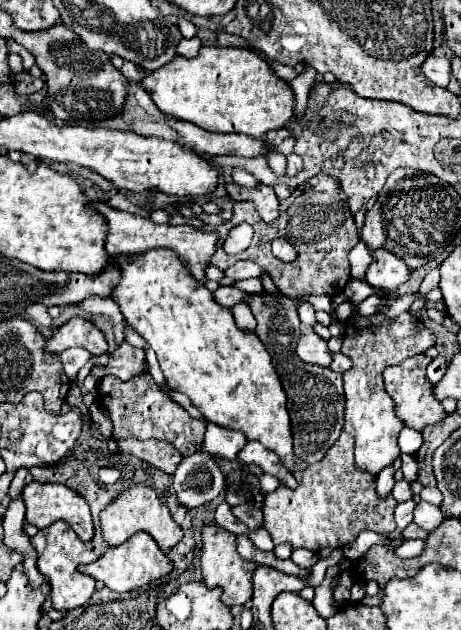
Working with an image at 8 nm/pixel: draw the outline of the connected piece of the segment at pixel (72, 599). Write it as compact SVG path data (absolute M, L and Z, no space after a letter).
M56 521L48 529L40 529L30 541L38 551L38 569L48 579L48 583L52 587L52 591L50 591L52 607L56 611L64 613L64 611L70 611L70 609L84 605L94 593L94 579L80 573L78 565L90 563L96 557L92 555L92 551L86 549L86 545L78 539L78 535L72 531L72 527L64 521Z

